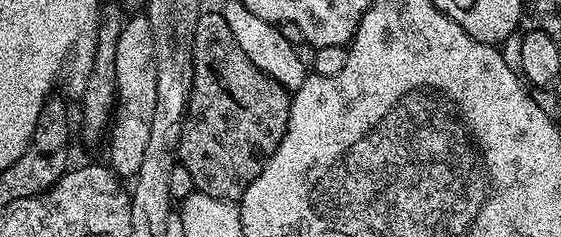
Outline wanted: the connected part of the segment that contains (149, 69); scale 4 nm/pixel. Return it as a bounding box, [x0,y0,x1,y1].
[107,17,157,180]

